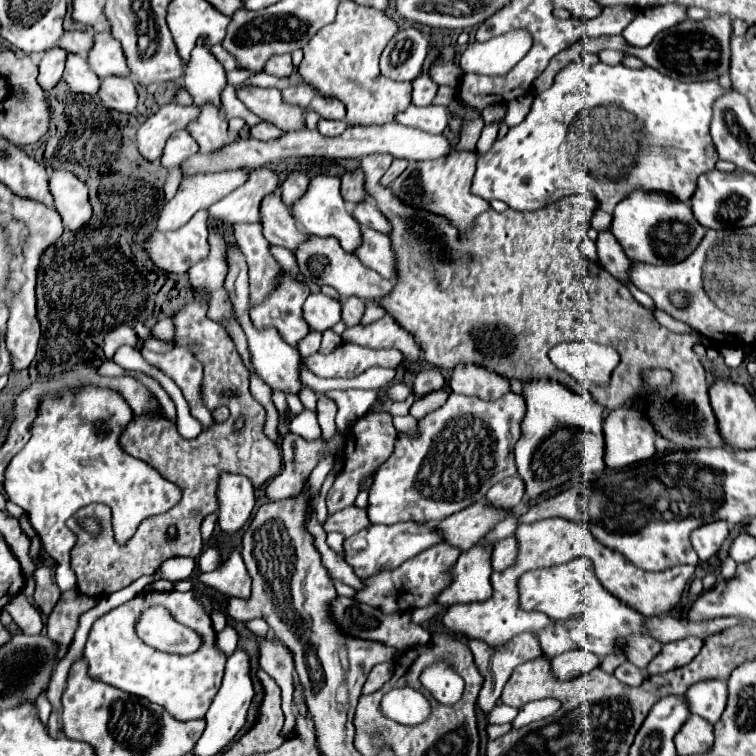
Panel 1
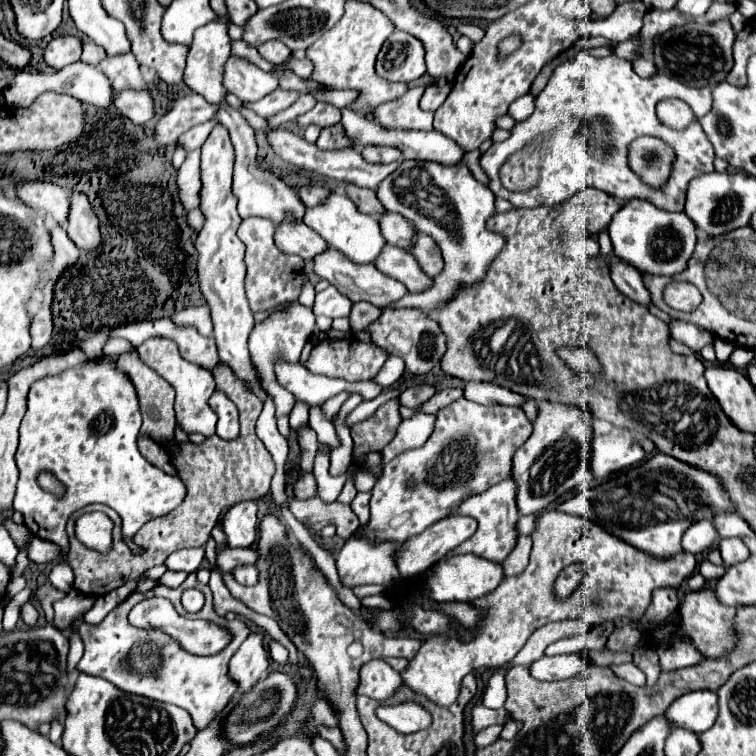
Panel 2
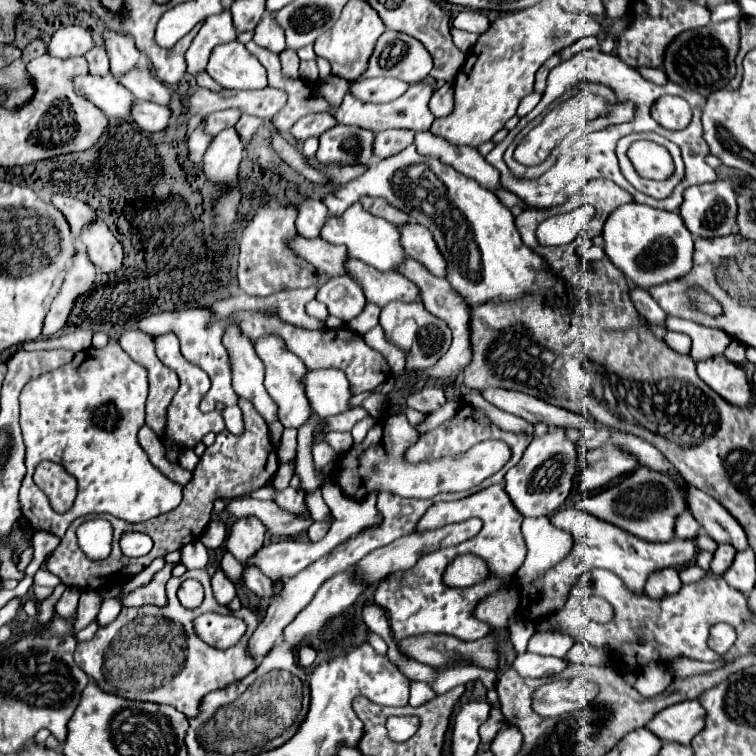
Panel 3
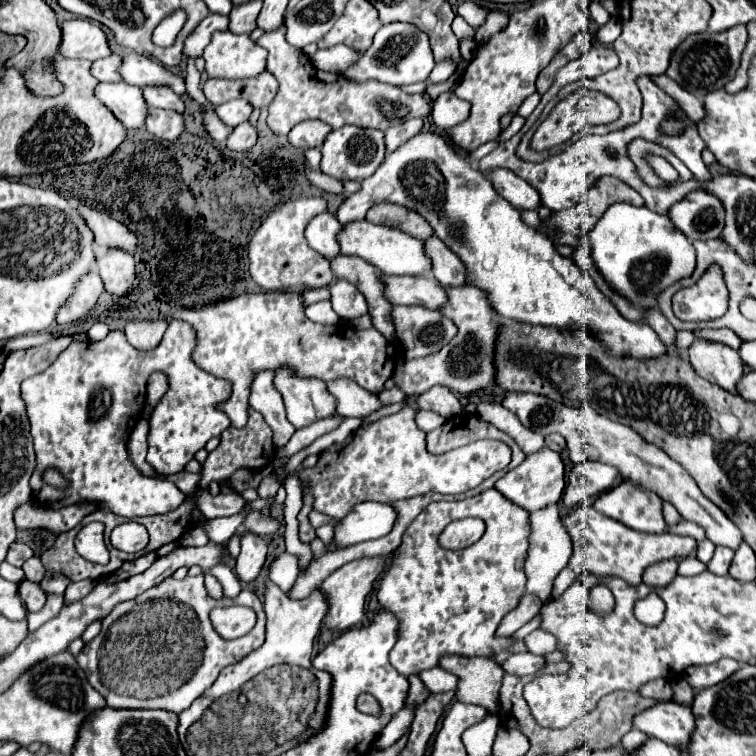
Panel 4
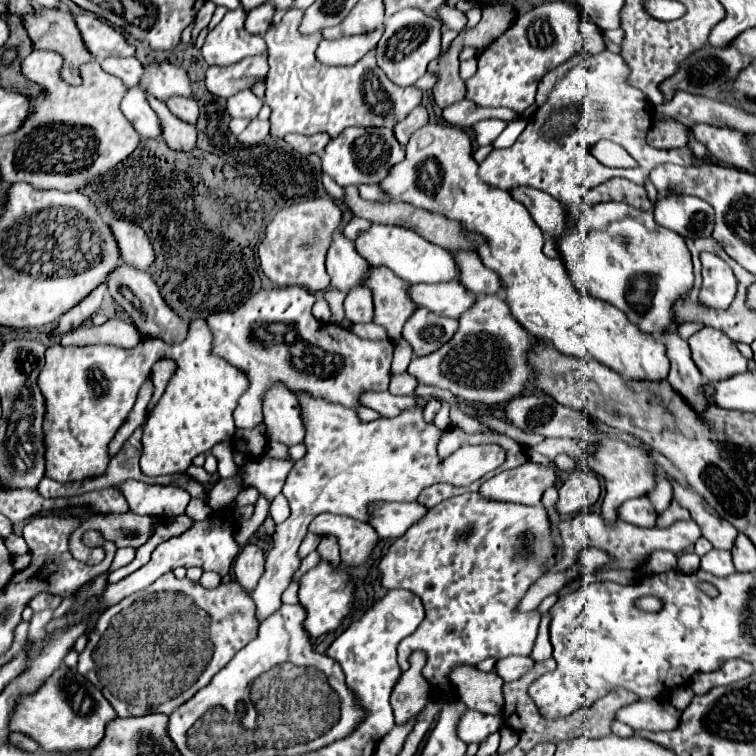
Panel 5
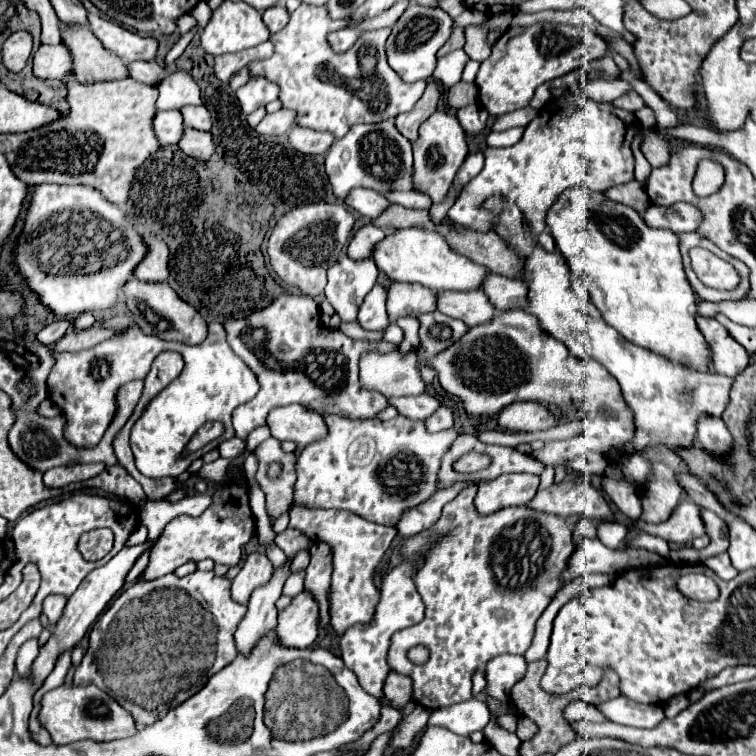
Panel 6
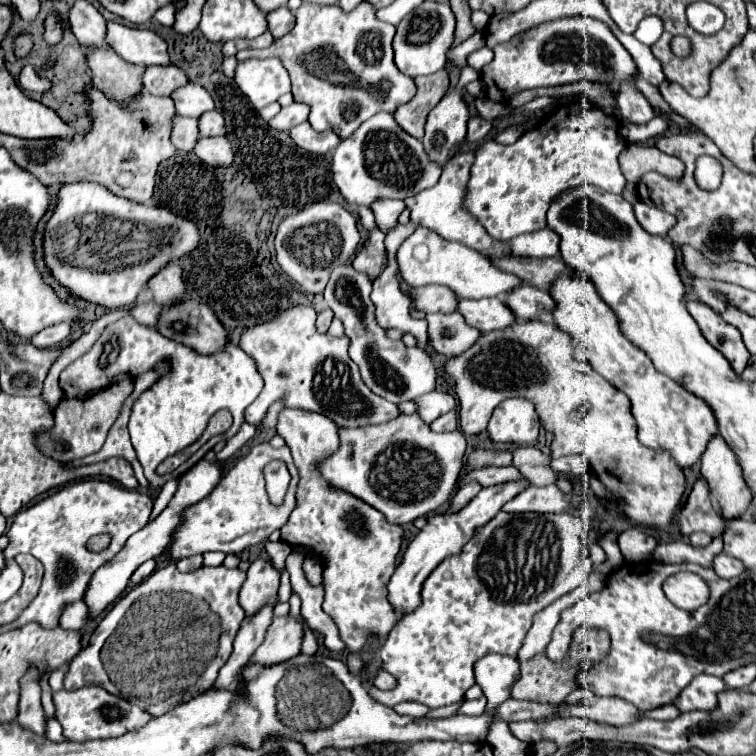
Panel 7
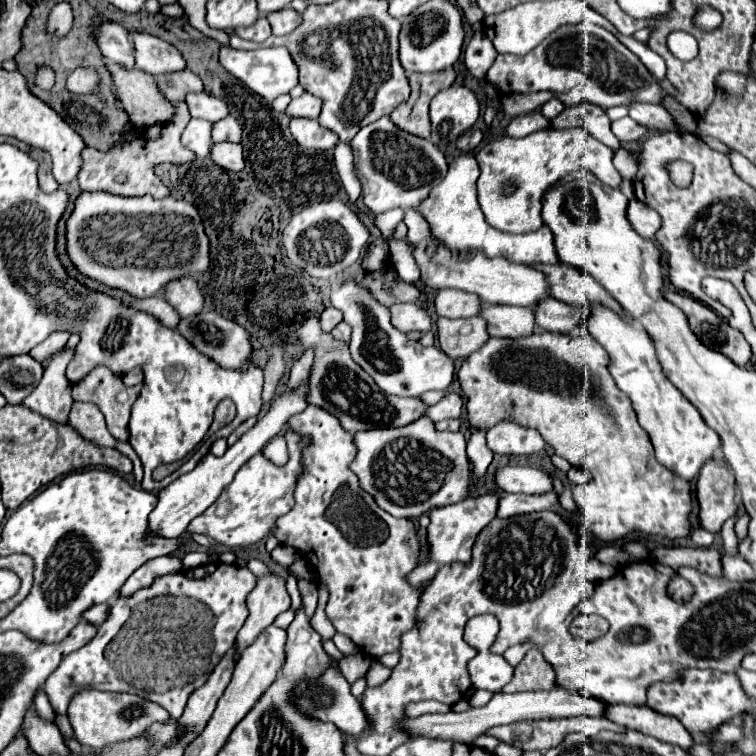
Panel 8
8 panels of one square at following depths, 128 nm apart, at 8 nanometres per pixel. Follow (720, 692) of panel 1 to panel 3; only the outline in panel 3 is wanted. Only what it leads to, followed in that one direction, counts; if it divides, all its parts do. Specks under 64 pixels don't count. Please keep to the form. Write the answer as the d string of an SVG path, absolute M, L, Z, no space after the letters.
M686 700L660 710L646 728L662 742L690 744L690 740L704 728L704 710L698 700Z

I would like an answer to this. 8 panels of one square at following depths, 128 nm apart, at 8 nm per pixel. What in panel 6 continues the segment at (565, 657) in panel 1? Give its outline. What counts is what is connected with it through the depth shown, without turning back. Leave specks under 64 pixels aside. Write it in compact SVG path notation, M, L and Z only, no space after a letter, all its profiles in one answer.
M496 656L486 664L486 694L498 702L508 702L508 692L524 676L526 660L524 656Z

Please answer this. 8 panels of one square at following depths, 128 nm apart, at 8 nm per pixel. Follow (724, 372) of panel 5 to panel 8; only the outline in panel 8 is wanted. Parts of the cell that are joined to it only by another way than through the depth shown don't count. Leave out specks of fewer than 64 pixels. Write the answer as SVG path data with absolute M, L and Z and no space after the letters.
M664 292L666 300L672 300L674 306L678 306L692 328L692 332L698 336L702 344L706 344L712 350L722 352L728 356L734 364L746 366L750 362L750 346L742 338L740 332L736 332L728 322L724 322L714 310L710 310L706 304L694 300L692 296L684 292Z

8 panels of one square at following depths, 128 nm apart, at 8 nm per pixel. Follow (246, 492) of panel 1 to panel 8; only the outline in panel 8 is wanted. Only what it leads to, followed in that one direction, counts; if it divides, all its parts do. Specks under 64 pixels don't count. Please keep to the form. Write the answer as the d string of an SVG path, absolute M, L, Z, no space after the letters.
M264 576L258 580L254 592L248 594L250 616L236 638L234 658L238 660L242 650L248 648L260 632L270 626L278 614L290 608L290 596L286 592L286 582L280 576Z

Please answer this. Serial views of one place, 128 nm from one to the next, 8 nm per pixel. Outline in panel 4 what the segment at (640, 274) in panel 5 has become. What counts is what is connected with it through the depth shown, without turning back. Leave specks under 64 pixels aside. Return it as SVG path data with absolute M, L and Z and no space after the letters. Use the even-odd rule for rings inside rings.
M496 170L496 172L490 172L488 176L490 176L496 192L500 196L504 196L514 208L538 210L542 206L542 200L540 200L540 194L536 192L536 188L532 188L528 182L524 182L516 174L512 174L508 170ZM624 202L612 204L594 228L586 232L586 240L600 276L616 294L624 296L630 304L644 312L656 308L656 298L662 290L692 276L696 268L696 252L692 242L684 238L680 230L672 228L668 216L656 214L646 206L638 208Z

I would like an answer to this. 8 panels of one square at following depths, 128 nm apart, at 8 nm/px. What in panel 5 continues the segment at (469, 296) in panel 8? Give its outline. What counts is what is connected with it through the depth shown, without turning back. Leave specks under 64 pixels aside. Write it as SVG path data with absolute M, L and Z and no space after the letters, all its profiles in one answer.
M380 266L372 268L372 276L368 276L366 286L374 292L374 322L384 326L392 340L398 340L406 320L418 310L418 304L408 296L410 284L406 280L400 280L388 268Z

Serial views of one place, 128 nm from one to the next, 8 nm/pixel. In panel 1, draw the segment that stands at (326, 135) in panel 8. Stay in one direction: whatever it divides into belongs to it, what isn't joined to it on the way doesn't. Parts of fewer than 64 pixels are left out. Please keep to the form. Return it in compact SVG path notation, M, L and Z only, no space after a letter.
M316 96L316 98L312 98L312 102L308 104L308 110L318 112L320 118L326 118L326 120L344 120L344 106L342 106L340 100L336 100L336 98Z

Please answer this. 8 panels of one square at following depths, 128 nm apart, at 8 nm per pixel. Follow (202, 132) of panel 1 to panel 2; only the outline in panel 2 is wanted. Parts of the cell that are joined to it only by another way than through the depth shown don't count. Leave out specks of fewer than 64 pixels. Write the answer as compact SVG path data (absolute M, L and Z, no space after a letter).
M216 126L202 146L202 190L200 190L200 210L204 214L204 226L196 238L198 258L198 278L202 294L210 306L214 322L214 338L218 342L220 362L232 366L232 372L248 384L248 390L262 402L268 398L260 386L260 378L252 366L248 352L248 334L254 328L254 316L248 308L244 294L244 244L236 236L242 218L236 212L236 196L232 194L232 166L234 166L234 146L230 142L228 130Z

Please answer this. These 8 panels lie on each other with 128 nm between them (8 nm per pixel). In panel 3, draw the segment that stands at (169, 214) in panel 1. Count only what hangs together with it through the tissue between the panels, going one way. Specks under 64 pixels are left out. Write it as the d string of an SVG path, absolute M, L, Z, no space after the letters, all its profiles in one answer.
M202 118L200 126L188 138L188 148L190 148L190 160L192 162L200 162L202 160L202 140L212 140L214 138L214 136L204 132L204 126L206 124L204 124L204 118Z

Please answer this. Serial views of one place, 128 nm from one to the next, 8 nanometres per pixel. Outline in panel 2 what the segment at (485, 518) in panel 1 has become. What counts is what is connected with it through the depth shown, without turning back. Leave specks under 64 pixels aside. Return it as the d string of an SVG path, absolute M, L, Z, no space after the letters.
M452 514L452 516L446 516L444 520L432 524L430 528L426 528L422 534L418 536L412 536L408 538L406 542L400 544L400 548L396 548L396 554L394 554L394 560L396 560L396 568L400 572L400 576L418 576L420 572L424 572L428 566L436 564L440 558L444 558L446 552L450 552L452 548L456 548L458 544L462 544L464 540L468 540L474 532L476 532L476 520L474 518L466 518L466 516L460 516L460 514Z

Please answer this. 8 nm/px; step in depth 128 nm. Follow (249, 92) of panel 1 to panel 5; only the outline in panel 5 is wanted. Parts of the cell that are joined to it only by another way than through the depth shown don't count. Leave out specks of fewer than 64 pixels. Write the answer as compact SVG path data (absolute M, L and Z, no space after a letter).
M242 6L236 10L228 10L222 22L208 32L206 42L200 48L208 64L228 66L236 60L242 60L244 56L256 56L260 52L266 52L264 38L260 34L250 34L244 28L246 14L248 12Z

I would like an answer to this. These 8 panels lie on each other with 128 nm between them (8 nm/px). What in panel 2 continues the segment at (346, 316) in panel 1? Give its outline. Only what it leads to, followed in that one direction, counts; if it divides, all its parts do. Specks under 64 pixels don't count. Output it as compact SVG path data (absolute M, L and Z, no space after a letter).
M356 302L352 306L352 312L350 312L350 326L354 332L360 332L364 328L368 328L378 316L380 316L380 308L368 304L368 302Z

